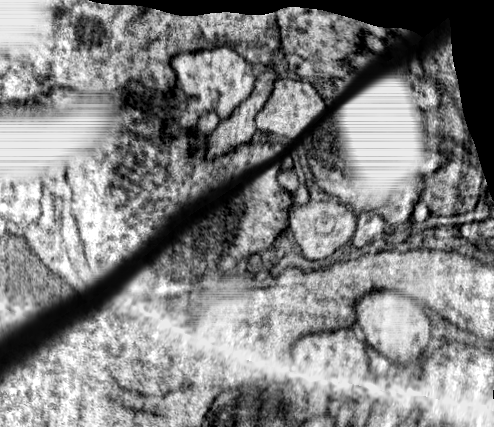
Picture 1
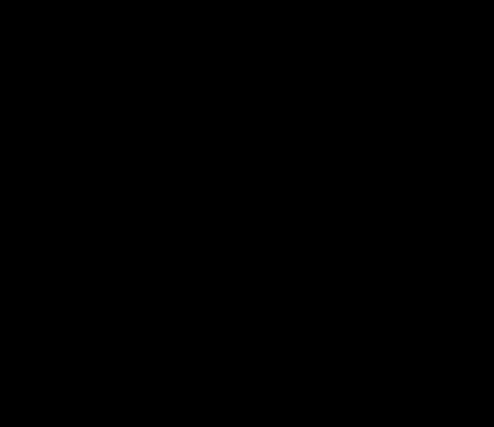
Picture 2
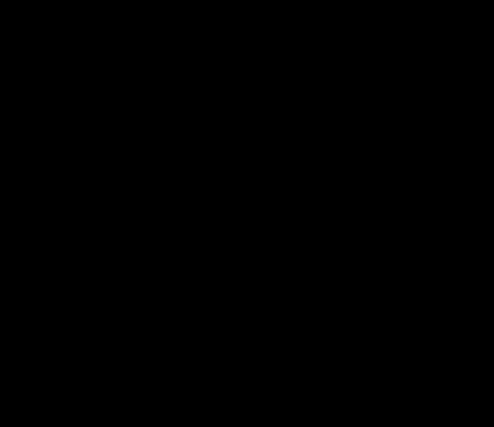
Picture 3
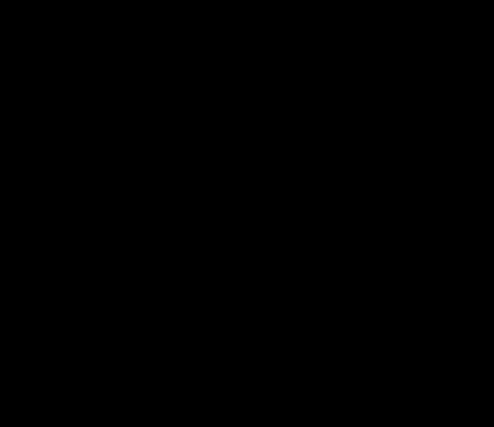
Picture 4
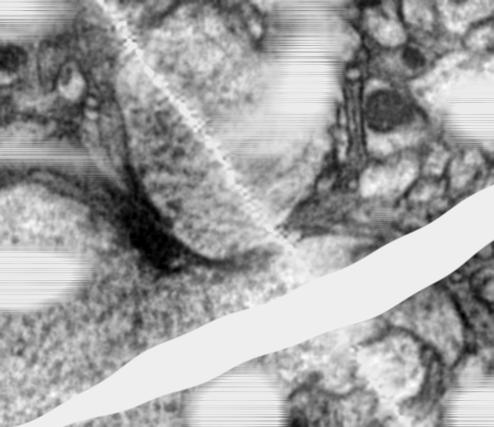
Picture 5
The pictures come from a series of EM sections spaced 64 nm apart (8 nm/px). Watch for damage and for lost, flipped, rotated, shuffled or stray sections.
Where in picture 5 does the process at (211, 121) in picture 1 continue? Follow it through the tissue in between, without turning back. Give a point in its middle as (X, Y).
(256, 25)

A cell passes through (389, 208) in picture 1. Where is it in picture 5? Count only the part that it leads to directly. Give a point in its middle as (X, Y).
(463, 167)

